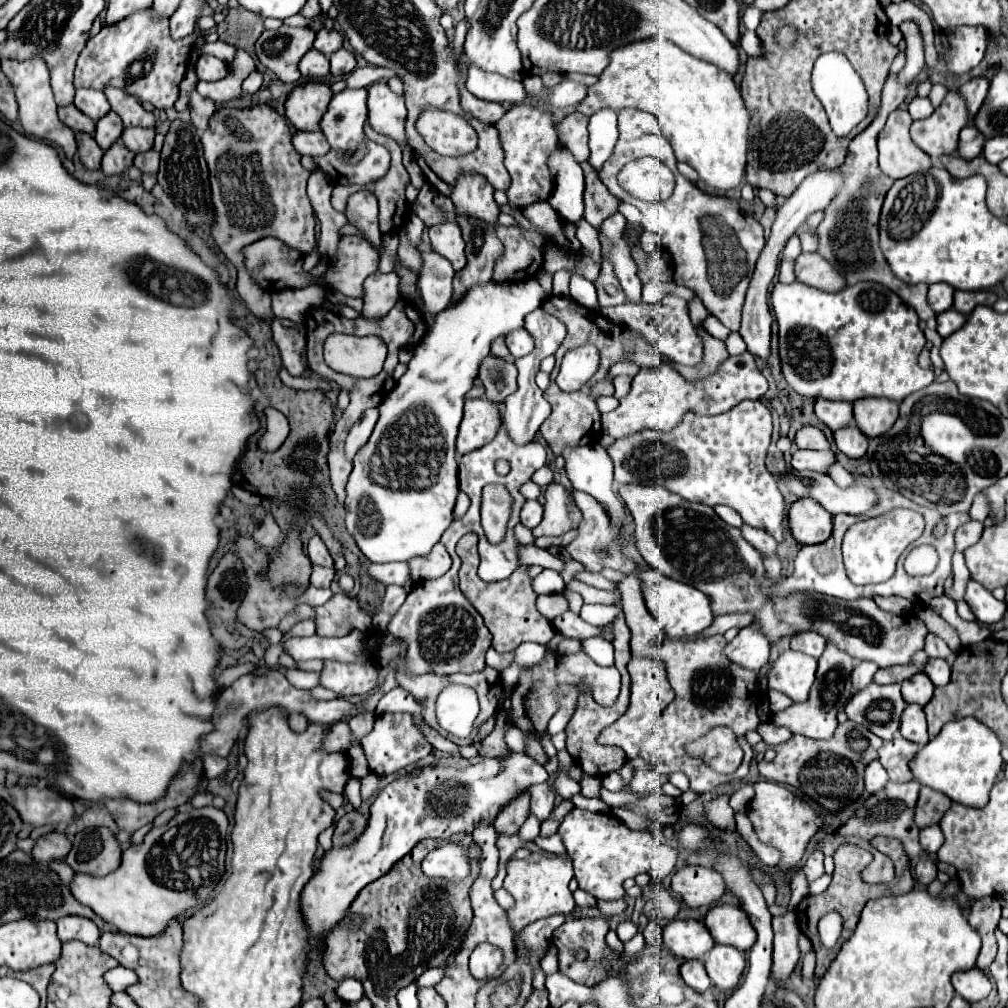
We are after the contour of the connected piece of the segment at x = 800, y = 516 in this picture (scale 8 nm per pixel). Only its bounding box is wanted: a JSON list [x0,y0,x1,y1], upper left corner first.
[788,498,832,544]

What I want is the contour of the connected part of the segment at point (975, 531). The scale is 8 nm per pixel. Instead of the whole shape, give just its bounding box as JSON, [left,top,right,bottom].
[956,520,984,552]

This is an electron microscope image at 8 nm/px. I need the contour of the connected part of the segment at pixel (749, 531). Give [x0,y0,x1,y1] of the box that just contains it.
[740,524,776,558]

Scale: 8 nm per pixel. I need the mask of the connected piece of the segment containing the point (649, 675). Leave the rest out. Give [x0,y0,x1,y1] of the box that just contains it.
[598,656,674,760]

